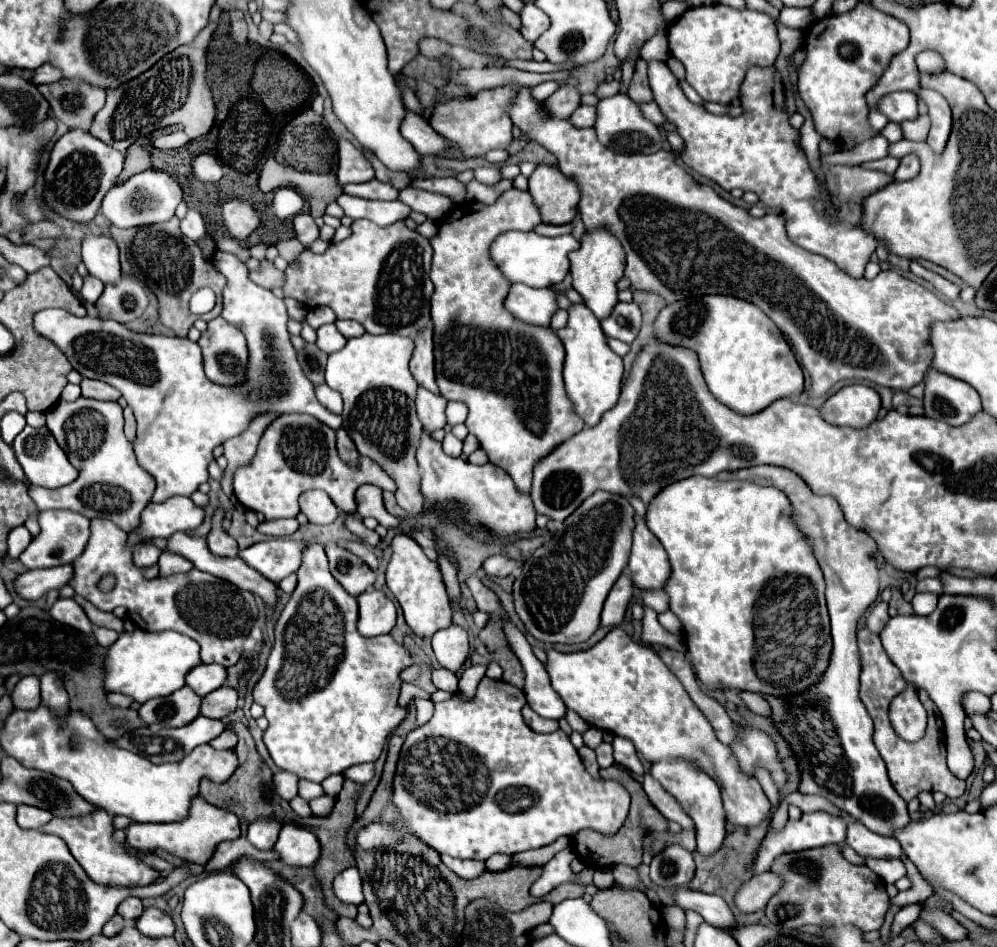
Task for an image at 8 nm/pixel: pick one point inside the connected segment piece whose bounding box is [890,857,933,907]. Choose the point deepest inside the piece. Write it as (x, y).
(920, 890)

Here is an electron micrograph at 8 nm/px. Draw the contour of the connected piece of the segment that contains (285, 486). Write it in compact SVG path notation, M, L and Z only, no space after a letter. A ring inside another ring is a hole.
M278 415L264 431L258 451L248 465L234 471L234 495L252 511L270 519L296 517L300 513L298 497L308 489L324 489L344 513L356 513L356 489L360 485L378 485L384 491L396 491L392 479L368 457L360 457L358 467L340 459L336 449L336 431L312 415Z

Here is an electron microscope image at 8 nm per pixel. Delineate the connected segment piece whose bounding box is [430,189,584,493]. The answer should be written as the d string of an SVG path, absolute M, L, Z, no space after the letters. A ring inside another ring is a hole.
M508 189L496 203L484 205L478 201L466 201L456 205L448 217L438 225L438 233L430 239L434 249L430 279L434 283L432 295L432 323L436 343L436 381L440 393L448 401L462 401L470 413L466 427L480 441L488 461L502 467L516 483L518 491L530 493L532 471L546 455L550 455L560 443L584 429L580 417L572 411L572 403L564 391L562 365L564 345L550 327L536 327L512 317L504 307L504 299L510 289L510 281L502 275L490 257L490 245L494 239L510 229L532 231L542 223L540 211L528 191Z

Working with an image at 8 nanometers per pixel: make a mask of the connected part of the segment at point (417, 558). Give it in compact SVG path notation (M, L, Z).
M396 535L392 541L392 559L386 569L386 583L390 591L396 595L404 619L410 625L410 629L420 635L420 637L432 637L436 631L448 627L452 623L452 609L450 609L450 599L442 581L442 573L436 561L430 561L422 547L406 537L406 535Z

